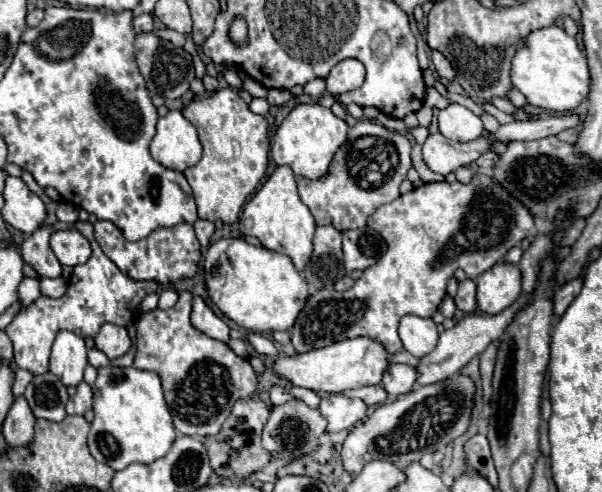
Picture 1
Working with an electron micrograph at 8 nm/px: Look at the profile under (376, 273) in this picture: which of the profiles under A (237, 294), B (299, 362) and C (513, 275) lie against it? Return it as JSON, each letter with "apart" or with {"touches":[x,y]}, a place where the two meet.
{"A":{"touches":[300,311]},"B":{"touches":[346,339]},"C":{"touches":[489,268]}}

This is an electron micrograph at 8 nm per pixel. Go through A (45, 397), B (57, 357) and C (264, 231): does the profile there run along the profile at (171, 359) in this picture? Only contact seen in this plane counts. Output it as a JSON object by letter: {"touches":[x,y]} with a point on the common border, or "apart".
{"A":"apart","B":"apart","C":"apart"}

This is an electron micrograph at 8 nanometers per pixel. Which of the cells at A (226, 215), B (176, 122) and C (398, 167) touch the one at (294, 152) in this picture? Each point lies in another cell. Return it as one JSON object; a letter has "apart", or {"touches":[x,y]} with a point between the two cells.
{"A":{"touches":[269,149]},"B":"apart","C":{"touches":[329,162]}}

